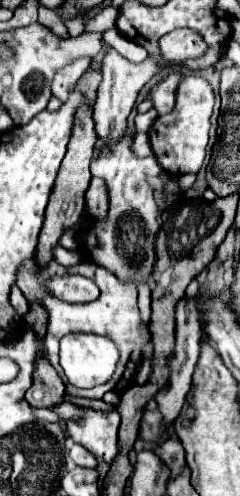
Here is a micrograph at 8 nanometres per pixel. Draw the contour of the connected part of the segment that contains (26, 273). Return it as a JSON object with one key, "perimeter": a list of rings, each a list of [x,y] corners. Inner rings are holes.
{"perimeter":[[[29,259],[17,275],[17,285],[23,291],[23,295],[31,301],[31,299],[39,299],[39,303],[43,303],[43,307],[47,307],[49,311],[49,327],[47,327],[47,339],[45,339],[45,351],[47,357],[51,361],[51,365],[57,369],[57,373],[61,375],[63,383],[65,383],[65,391],[67,395],[75,395],[75,397],[85,397],[85,399],[101,399],[103,393],[107,391],[125,391],[127,387],[133,385],[133,377],[137,371],[137,365],[141,361],[141,349],[143,343],[149,341],[149,331],[147,327],[141,323],[139,317],[139,307],[137,307],[137,287],[133,283],[121,283],[119,279],[115,279],[115,275],[111,275],[111,271],[107,271],[105,267],[99,267],[91,261],[83,261],[81,265],[73,265],[69,269],[61,267],[59,263],[49,263],[47,269],[39,269],[35,265],[35,259]],[[49,275],[85,275],[89,279],[93,279],[101,291],[101,297],[97,297],[91,303],[67,303],[63,299],[57,299],[49,293],[47,289],[47,277]],[[67,333],[97,333],[97,335],[105,335],[109,337],[117,347],[119,347],[119,369],[115,369],[113,377],[93,389],[77,389],[73,387],[67,377],[63,375],[63,369],[59,367],[59,339]]]}

